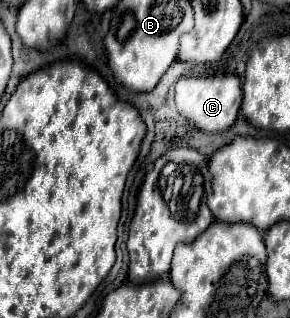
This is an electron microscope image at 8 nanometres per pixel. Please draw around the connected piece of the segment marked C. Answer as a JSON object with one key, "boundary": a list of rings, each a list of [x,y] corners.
{"boundary":[[[207,76],[207,78],[181,78],[175,86],[175,104],[177,110],[189,120],[193,122],[197,128],[205,130],[205,132],[223,132],[227,130],[235,118],[237,118],[237,110],[241,106],[241,80],[237,76]]]}

